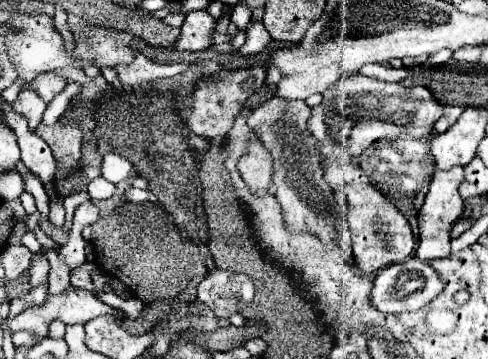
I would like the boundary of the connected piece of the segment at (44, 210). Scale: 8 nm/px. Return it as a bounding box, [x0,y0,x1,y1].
[16,161,50,219]

